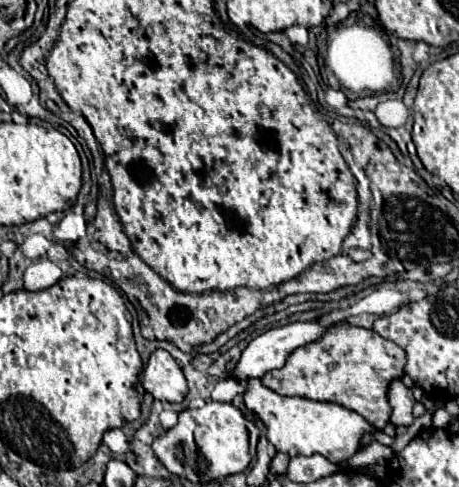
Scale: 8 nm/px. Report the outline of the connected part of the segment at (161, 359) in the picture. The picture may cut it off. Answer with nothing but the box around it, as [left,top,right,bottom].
[143,348,187,402]

